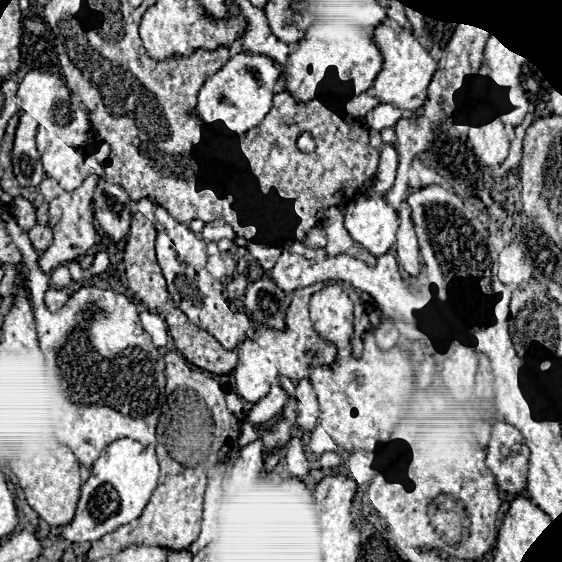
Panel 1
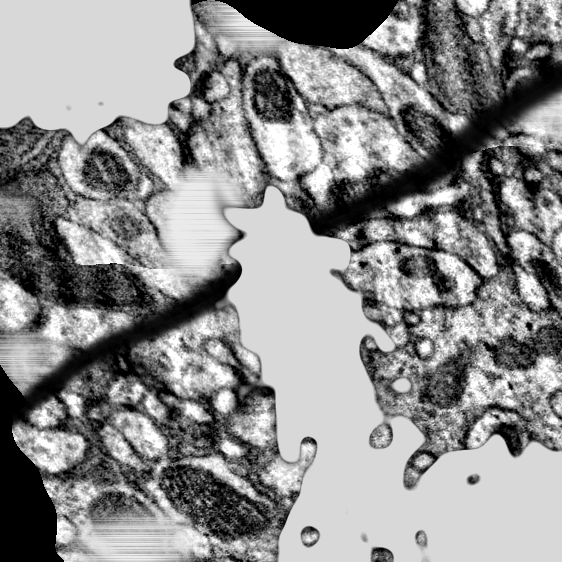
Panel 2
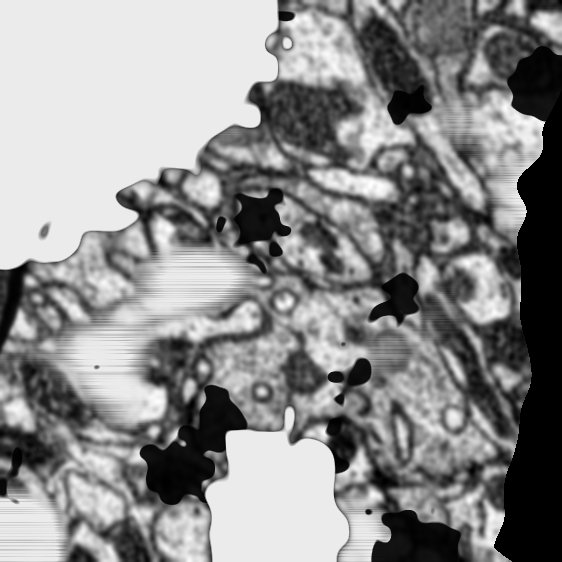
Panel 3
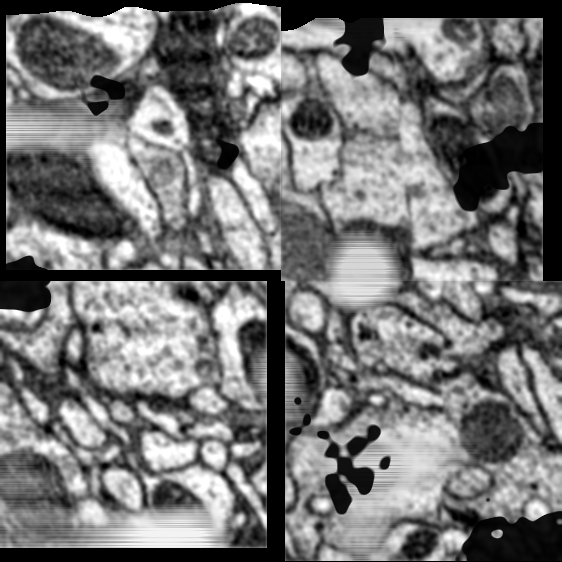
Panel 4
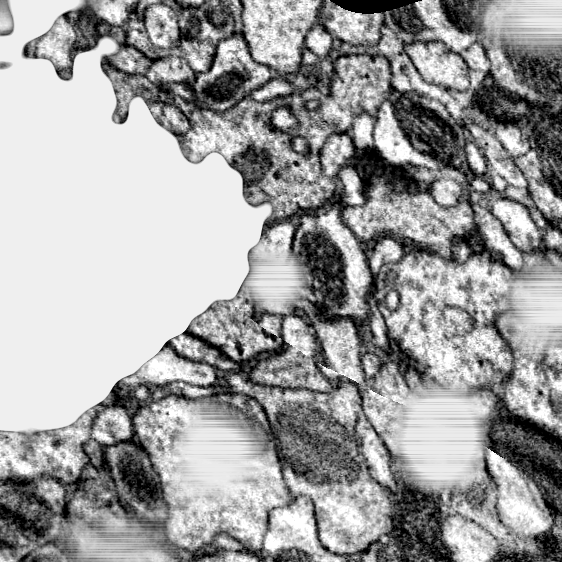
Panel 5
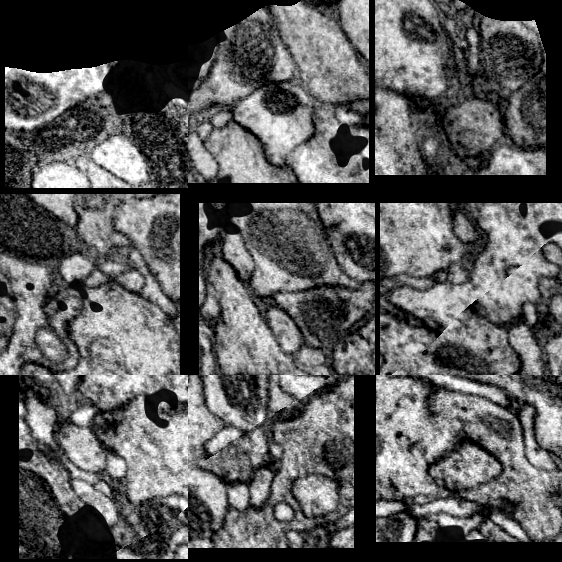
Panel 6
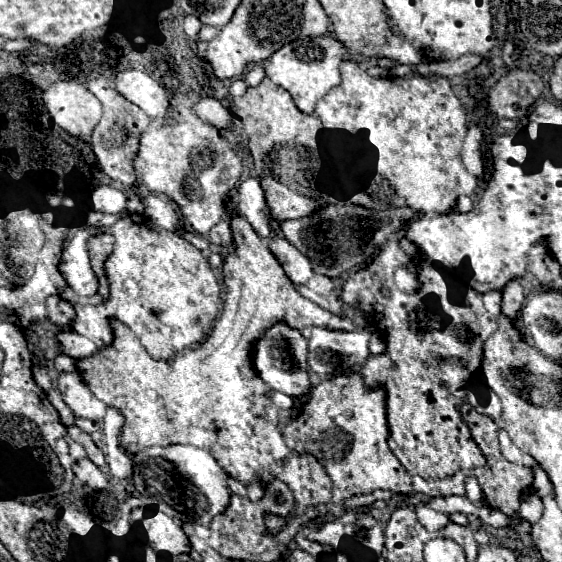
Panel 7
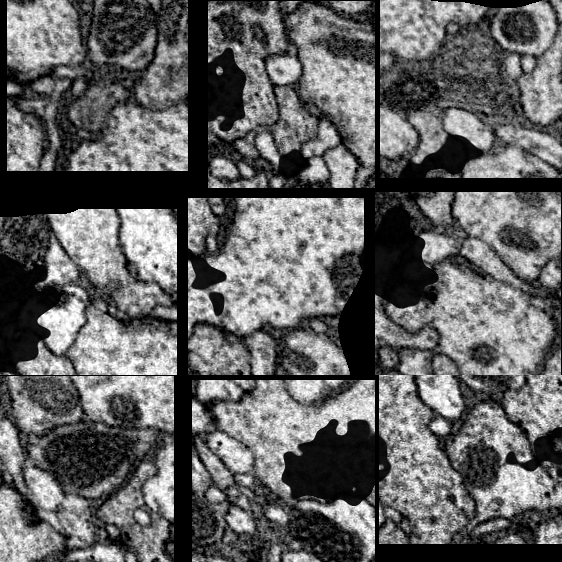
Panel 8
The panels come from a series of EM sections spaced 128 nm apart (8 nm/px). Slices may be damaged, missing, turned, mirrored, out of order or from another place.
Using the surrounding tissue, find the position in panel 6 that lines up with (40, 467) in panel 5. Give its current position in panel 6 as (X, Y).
(533, 162)

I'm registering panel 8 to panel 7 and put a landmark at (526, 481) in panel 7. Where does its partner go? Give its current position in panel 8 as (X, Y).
(321, 133)

